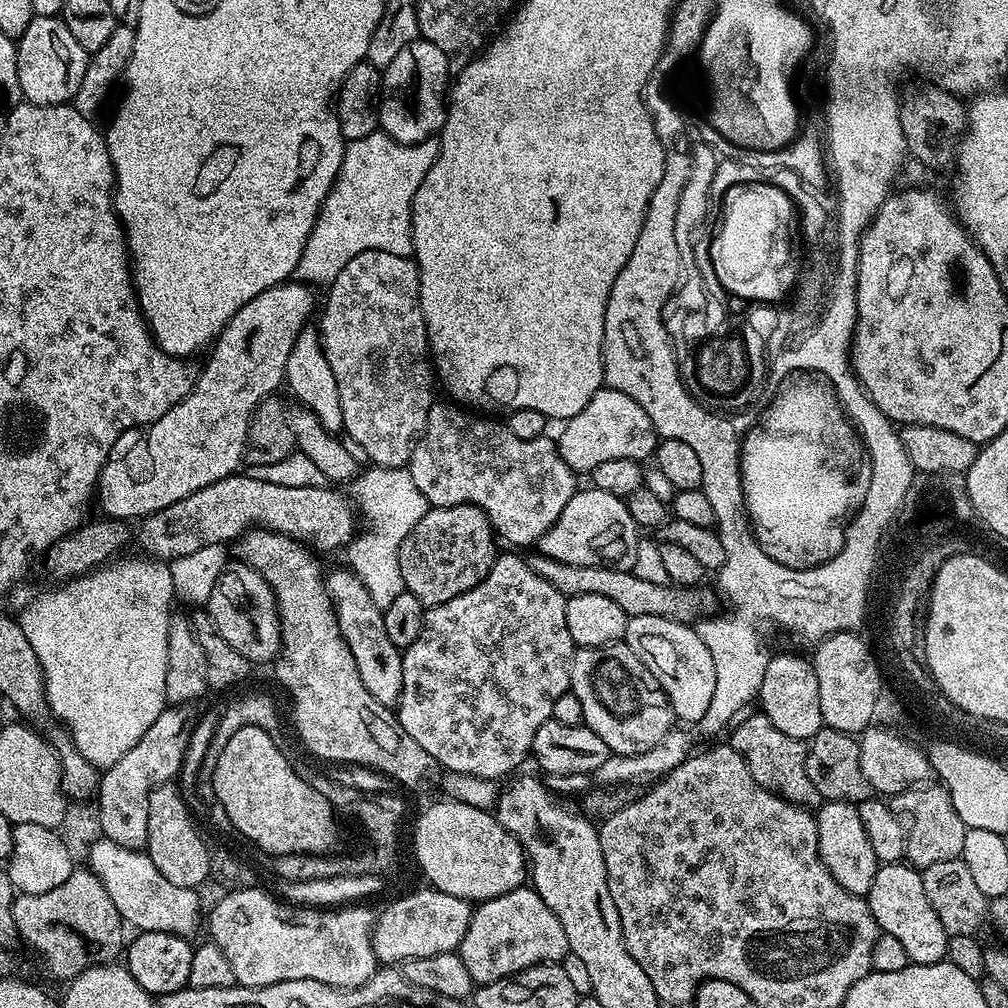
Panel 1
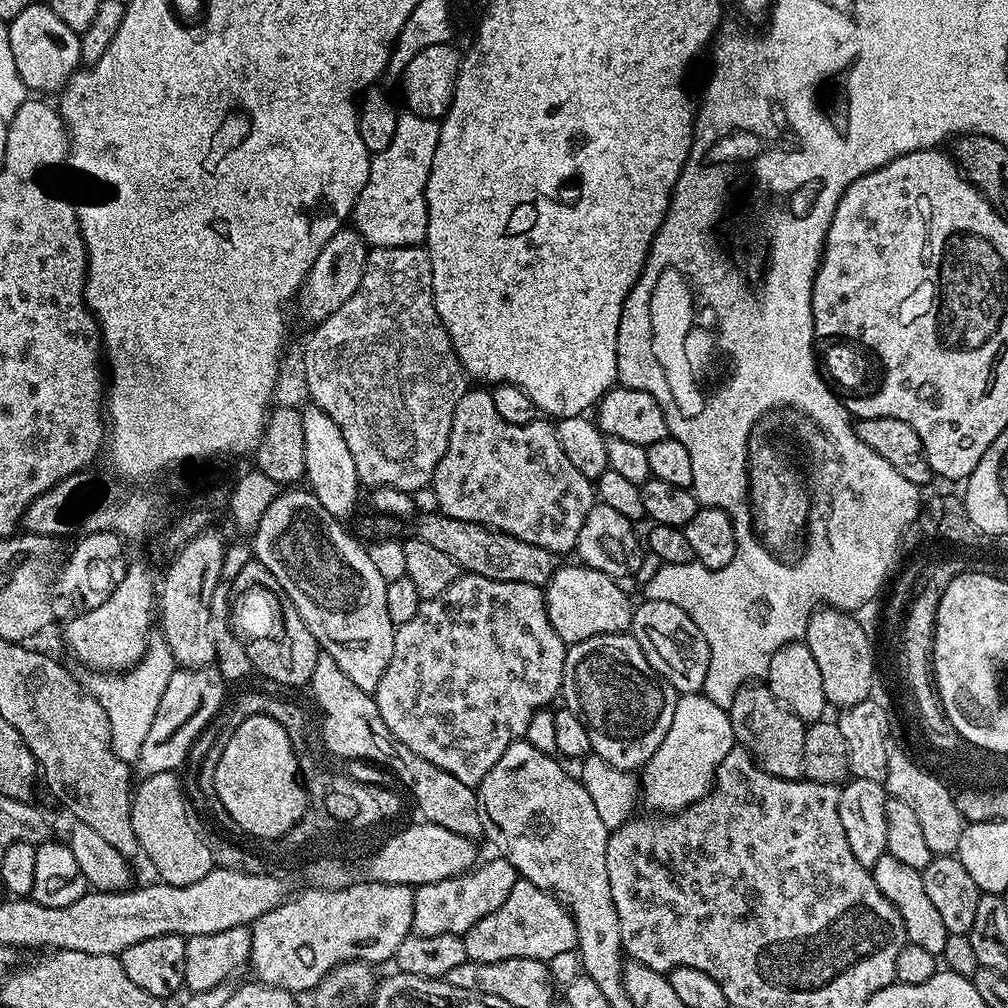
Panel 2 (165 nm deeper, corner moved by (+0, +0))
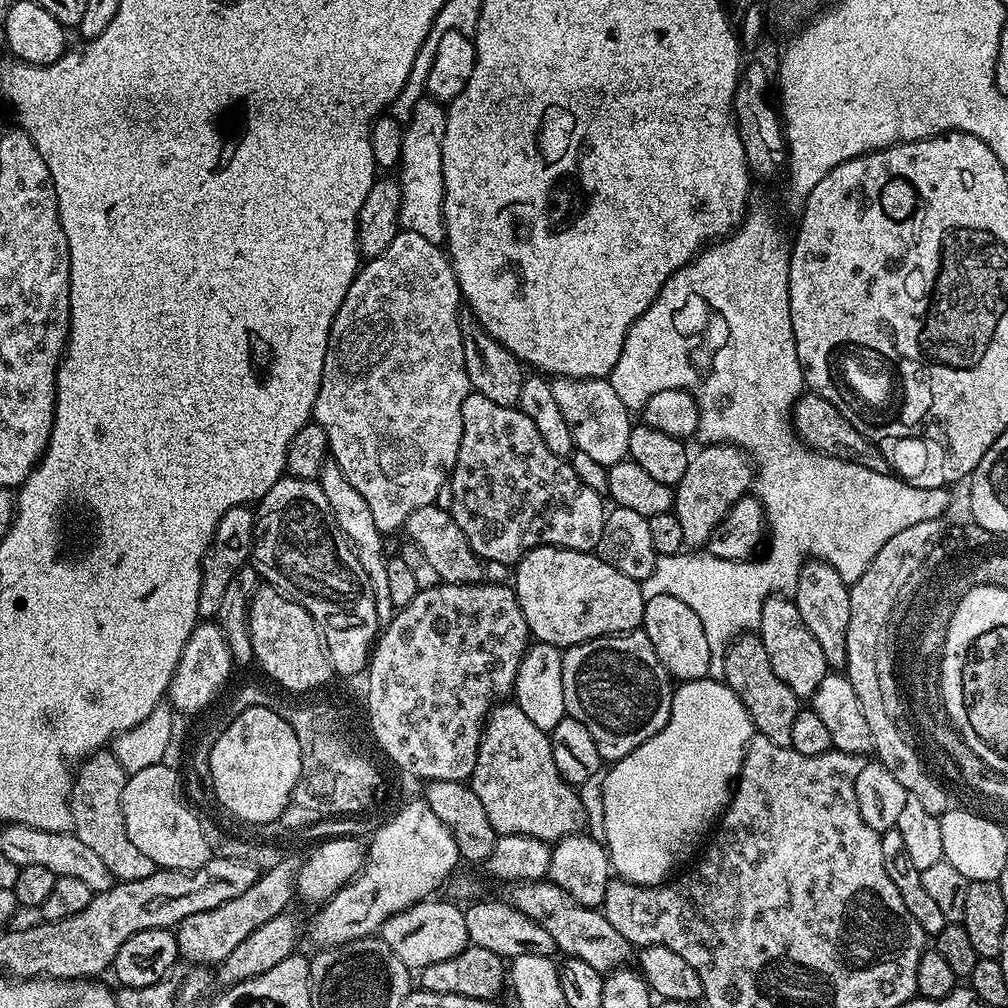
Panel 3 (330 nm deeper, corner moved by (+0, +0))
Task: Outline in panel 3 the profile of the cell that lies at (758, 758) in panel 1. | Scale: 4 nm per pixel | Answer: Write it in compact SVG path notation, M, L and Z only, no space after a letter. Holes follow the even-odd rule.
M745 634L736 637L728 648L728 653L724 655L724 680L732 687L734 694L738 694L742 706L746 706L753 729L759 735L770 738L770 742L791 748L790 729L794 727L794 718L800 712L802 700L794 694L794 690L790 690L790 686L786 686L786 682L782 682L782 678L778 678L778 674L774 674L774 666L770 666L770 654L766 654L766 646L761 644L759 635Z

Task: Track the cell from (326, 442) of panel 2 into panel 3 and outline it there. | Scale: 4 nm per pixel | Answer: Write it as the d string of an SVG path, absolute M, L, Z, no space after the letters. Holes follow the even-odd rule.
M329 462L325 464L322 471L320 471L318 483L322 486L322 494L326 494L326 502L330 502L330 510L334 514L342 534L356 551L358 562L362 562L362 570L366 570L366 574L370 578L372 589L374 590L374 598L376 599L378 618L382 622L391 620L394 615L394 609L390 602L390 589L386 582L386 566L388 565L389 557L387 555L384 556L385 537L374 522L374 513L371 512L370 506L366 506L366 498L362 498L362 494L358 494L358 490L354 490L354 486L350 486L350 482L346 482L342 470L336 463Z

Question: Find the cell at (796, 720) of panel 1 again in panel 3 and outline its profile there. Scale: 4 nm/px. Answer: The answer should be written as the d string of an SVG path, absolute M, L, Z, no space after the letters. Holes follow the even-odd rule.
M784 594L771 596L762 606L762 618L758 635L761 644L766 646L766 654L770 654L770 666L774 666L774 674L794 690L801 698L810 698L814 690L818 690L818 682L830 674L826 654L822 654L822 646L810 630L806 630L806 622L802 622L802 614L798 614L795 599Z

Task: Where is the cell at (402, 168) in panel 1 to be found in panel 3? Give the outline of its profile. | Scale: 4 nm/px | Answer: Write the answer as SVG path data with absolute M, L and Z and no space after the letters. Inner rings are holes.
M425 98L418 102L414 114L404 124L402 154L398 165L400 181L400 227L405 232L422 234L426 242L443 245L444 183L442 182L442 137L446 135L445 105Z

